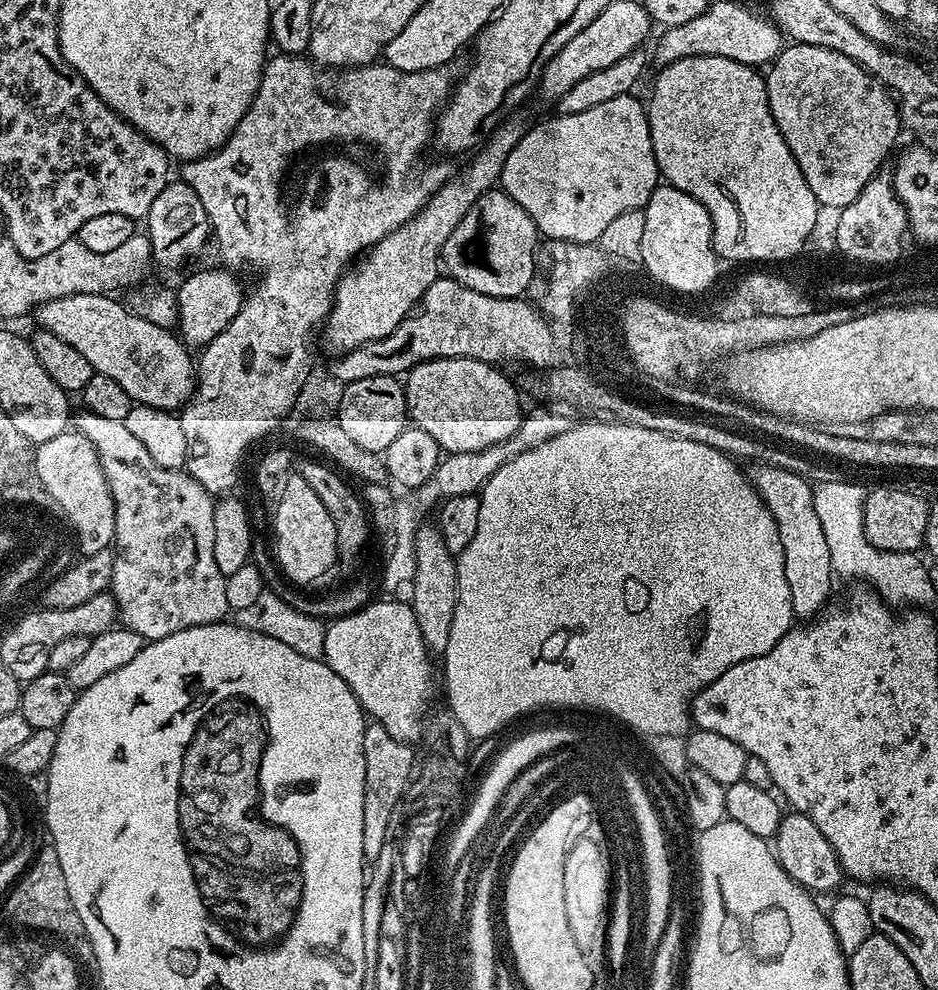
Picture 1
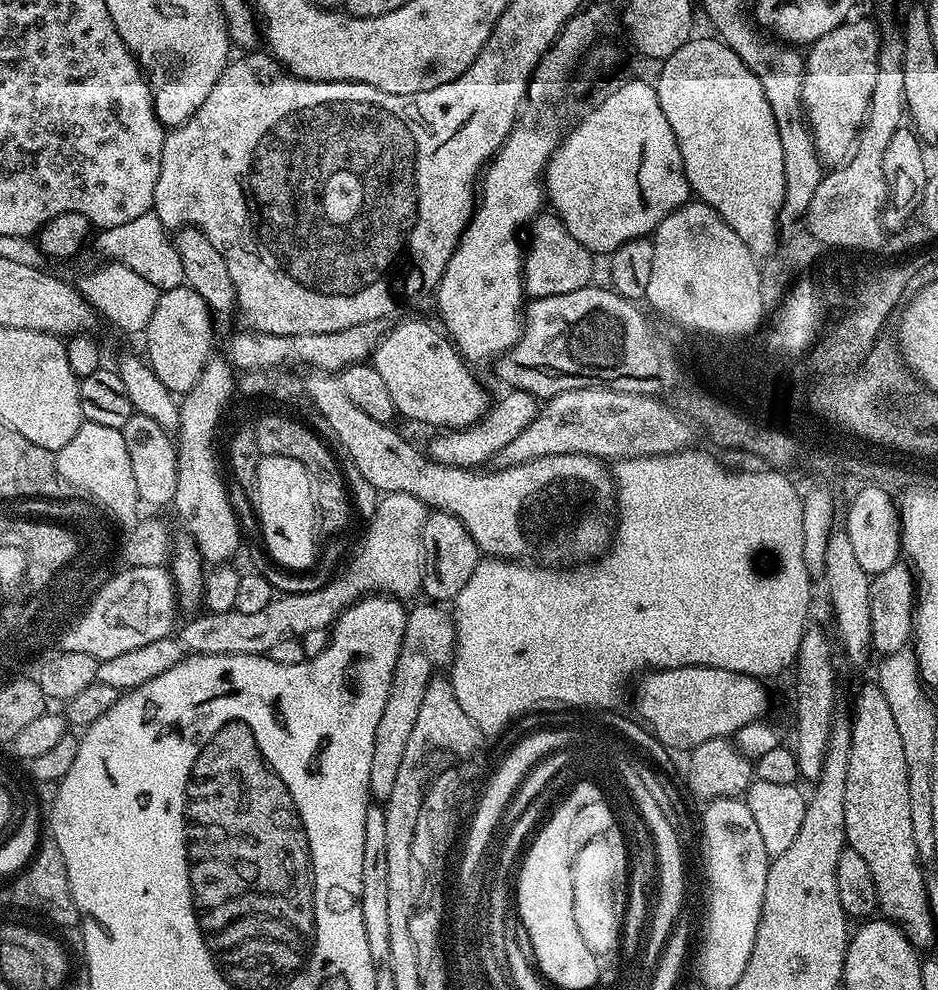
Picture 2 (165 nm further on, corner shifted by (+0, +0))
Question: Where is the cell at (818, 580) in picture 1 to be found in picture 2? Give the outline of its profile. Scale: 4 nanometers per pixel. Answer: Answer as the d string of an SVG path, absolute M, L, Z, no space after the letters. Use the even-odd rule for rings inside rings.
M809 626L802 634L802 642L798 646L794 673L796 672L796 744L794 751L798 758L798 770L806 781L815 782L820 779L824 769L824 755L828 750L828 736L832 733L832 722L836 708L836 664L832 661L832 644L828 636L820 628Z

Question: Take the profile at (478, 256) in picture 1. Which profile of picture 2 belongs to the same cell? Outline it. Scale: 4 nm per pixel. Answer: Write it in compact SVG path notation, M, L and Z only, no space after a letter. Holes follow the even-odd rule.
M541 214L532 221L530 233L532 237L527 237L526 251L524 253L524 291L529 297L553 296L554 294L574 294L574 290L582 290L593 283L592 280L592 260L593 253L588 251L570 230L566 230L560 217L555 214Z

